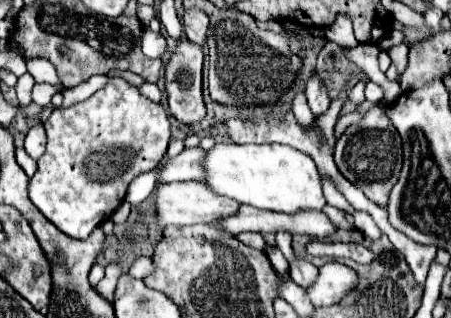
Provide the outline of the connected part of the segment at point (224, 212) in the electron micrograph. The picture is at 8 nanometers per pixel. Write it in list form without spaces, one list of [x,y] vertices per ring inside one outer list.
[[[182,181],[182,183],[164,183],[158,187],[156,209],[158,209],[160,225],[166,227],[166,225],[194,225],[194,223],[224,221],[226,217],[232,217],[238,213],[240,203],[230,197],[216,195],[206,183]]]

